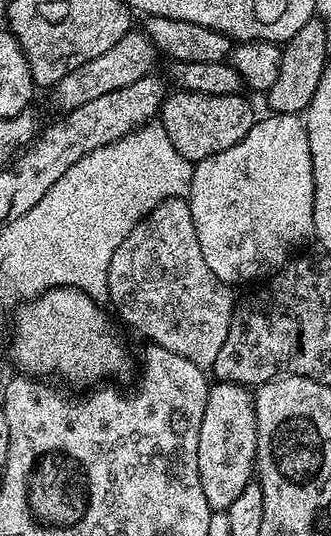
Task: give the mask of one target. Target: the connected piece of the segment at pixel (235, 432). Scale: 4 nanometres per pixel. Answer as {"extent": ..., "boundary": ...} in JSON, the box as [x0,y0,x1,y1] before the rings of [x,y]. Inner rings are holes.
{"extent":[196,382,258,513],"boundary":[[[232,382],[211,383],[204,422],[200,422],[200,442],[196,446],[196,462],[200,470],[200,487],[215,513],[225,513],[244,486],[252,482],[256,472],[256,434],[258,423],[254,413],[254,397],[249,387]]]}

